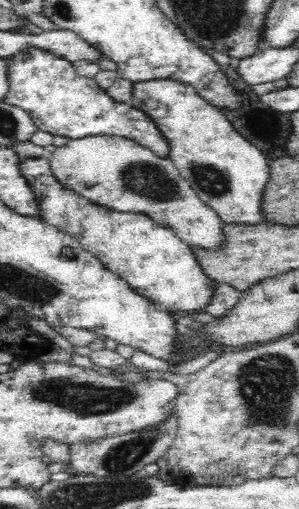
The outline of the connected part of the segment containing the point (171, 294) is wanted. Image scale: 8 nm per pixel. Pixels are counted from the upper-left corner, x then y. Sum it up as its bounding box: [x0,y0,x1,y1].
[21,156,218,313]

